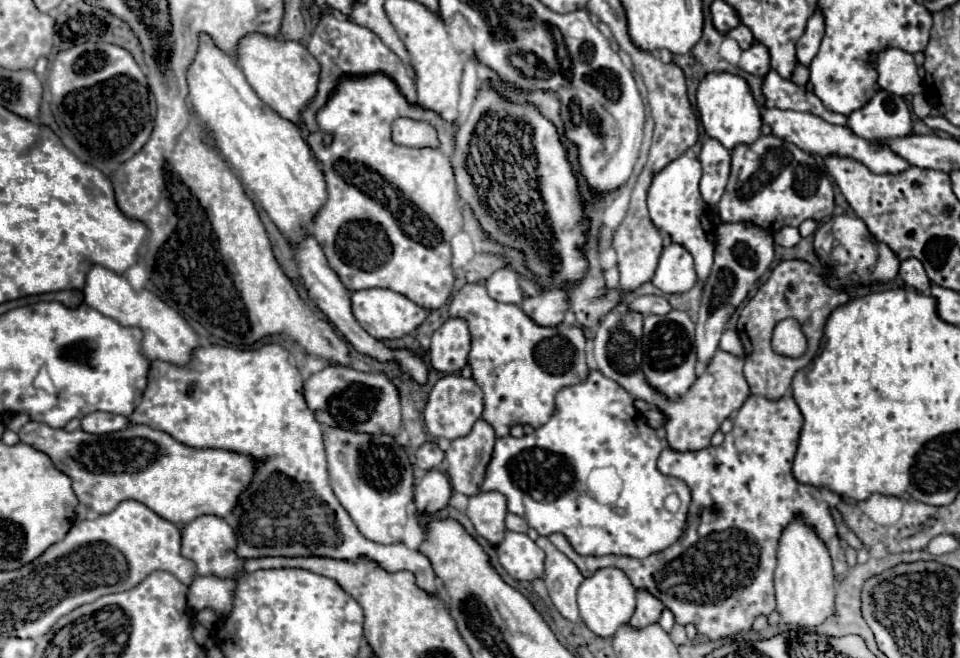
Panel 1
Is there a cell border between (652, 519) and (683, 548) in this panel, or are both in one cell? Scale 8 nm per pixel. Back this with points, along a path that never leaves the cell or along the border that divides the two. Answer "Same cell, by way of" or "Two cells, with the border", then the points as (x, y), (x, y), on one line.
Two cells, with the border (611, 555), (625, 555), (640, 559), (647, 558), (647, 556), (655, 552), (661, 552), (661, 550), (665, 550), (671, 544), (675, 544), (687, 527)

